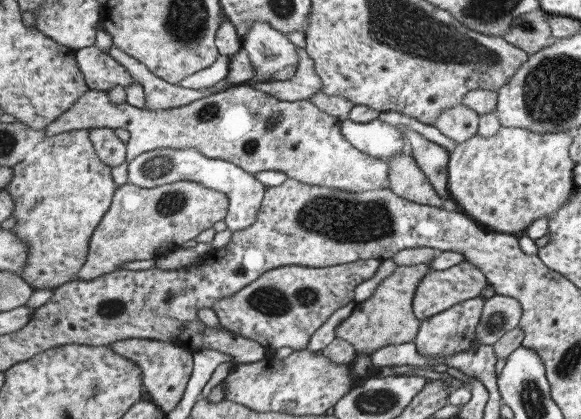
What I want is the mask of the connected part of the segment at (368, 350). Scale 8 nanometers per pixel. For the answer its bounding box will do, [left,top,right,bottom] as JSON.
[334,262,428,355]

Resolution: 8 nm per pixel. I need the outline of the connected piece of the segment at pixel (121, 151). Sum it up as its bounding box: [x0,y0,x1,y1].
[88,127,126,167]

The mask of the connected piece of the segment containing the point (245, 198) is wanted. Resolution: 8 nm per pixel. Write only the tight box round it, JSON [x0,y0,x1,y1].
[127,147,266,232]

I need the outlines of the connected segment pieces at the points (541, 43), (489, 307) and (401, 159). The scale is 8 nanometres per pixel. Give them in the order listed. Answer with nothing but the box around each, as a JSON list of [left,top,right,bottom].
[[502,8,553,54],[475,294,521,345],[386,152,450,208]]

